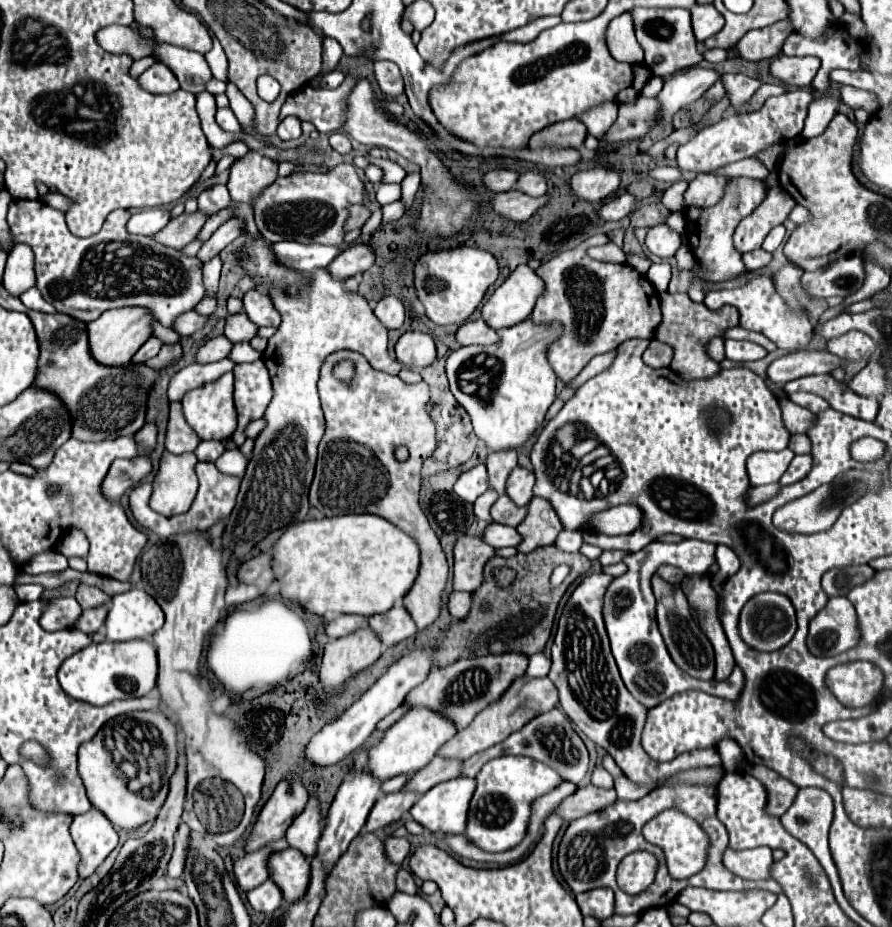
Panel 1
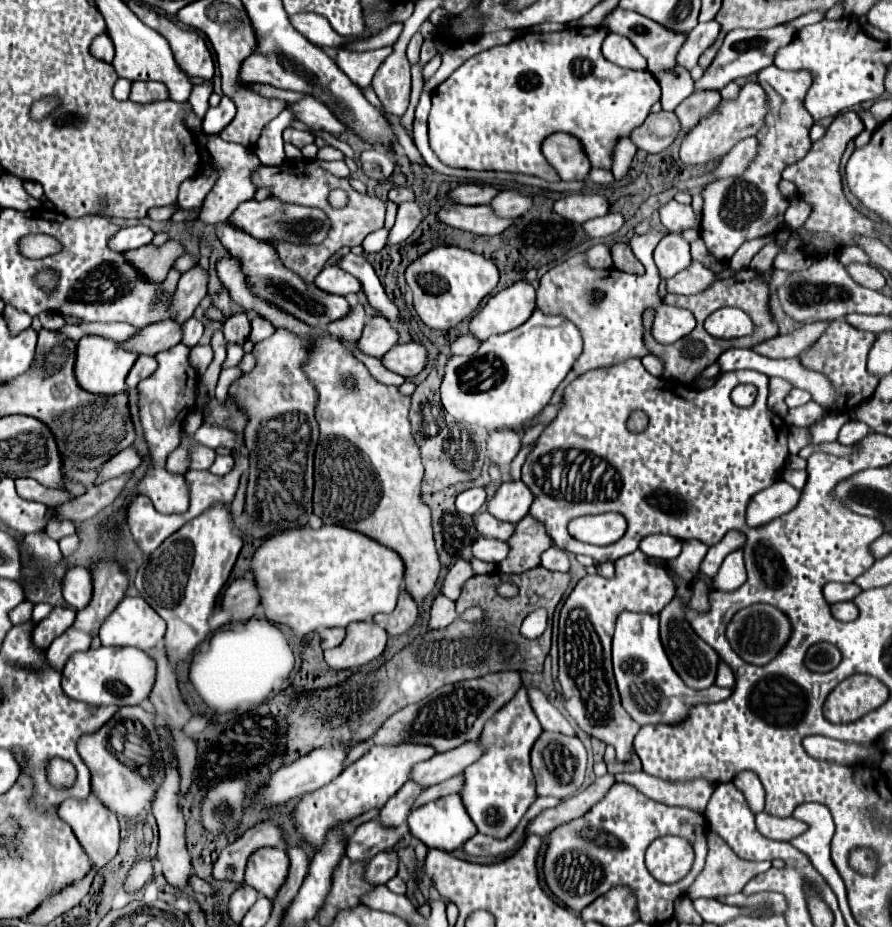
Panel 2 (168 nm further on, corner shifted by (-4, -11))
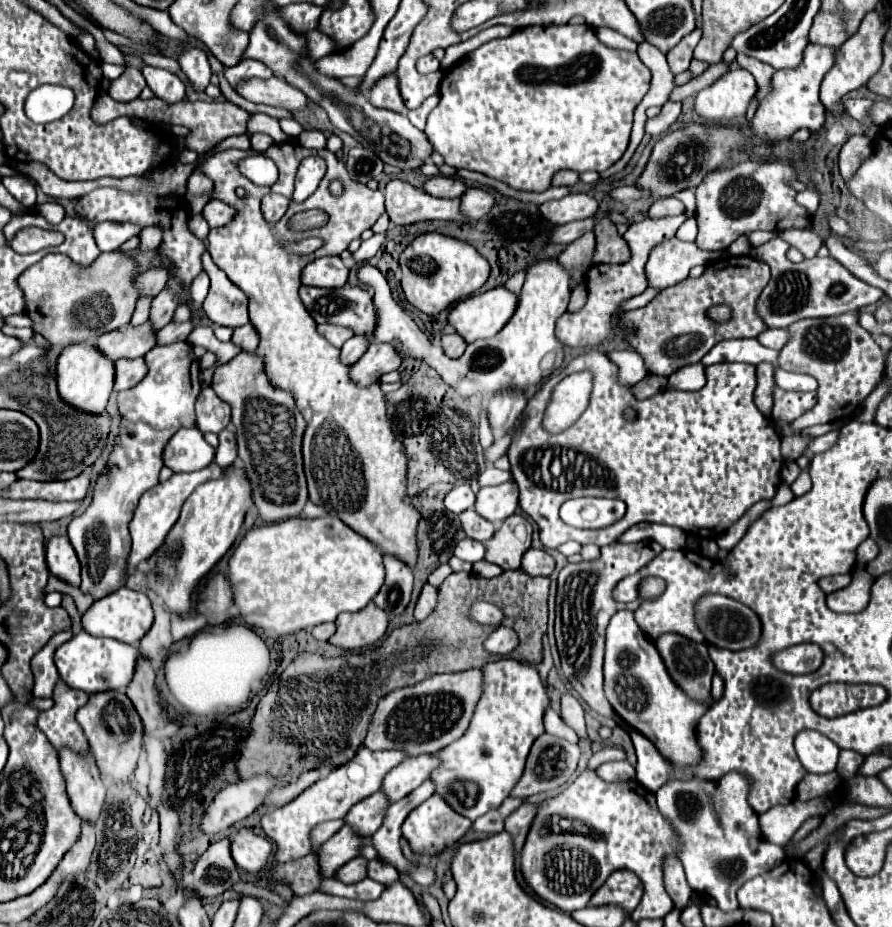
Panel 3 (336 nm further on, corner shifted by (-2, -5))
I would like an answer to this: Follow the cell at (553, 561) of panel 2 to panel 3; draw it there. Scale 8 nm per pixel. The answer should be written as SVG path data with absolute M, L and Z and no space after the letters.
M526 550L522 556L520 570L524 570L528 576L550 576L554 570L554 558L546 550Z

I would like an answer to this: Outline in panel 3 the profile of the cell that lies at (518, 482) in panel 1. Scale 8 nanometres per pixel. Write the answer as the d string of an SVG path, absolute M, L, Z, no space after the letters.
M514 482L480 488L476 494L476 512L498 526L514 514L518 506L518 496L518 486Z

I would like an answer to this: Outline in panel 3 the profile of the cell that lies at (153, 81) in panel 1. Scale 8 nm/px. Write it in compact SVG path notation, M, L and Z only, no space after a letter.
M128 66L122 72L120 78L110 82L108 94L110 94L110 98L114 98L118 102L130 102L130 100L140 96L144 86L146 86L146 80L144 80L142 72L138 68L134 68L134 66Z

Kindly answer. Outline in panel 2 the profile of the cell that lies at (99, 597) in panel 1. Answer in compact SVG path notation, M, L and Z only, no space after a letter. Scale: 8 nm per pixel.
M78 566L78 568L68 570L64 584L62 584L62 594L70 606L74 606L76 610L86 608L92 600L92 592L94 592L92 576L86 568Z

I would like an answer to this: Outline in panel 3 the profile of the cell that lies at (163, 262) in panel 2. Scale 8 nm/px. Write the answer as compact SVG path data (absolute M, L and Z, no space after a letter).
M120 250L100 254L86 268L74 266L64 254L48 254L20 274L18 286L24 292L26 314L34 322L34 332L42 334L52 346L66 348L130 322L138 300L138 292L132 286L136 274L134 260L126 258Z

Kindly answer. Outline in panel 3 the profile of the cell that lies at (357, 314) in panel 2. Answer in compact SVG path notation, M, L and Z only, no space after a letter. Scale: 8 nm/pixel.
M320 324L318 332L336 348L342 348L342 344L354 336L352 330L344 328L344 326L332 326L332 324Z

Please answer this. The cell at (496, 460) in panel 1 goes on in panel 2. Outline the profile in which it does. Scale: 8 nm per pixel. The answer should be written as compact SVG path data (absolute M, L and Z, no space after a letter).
M492 432L488 438L488 456L490 462L498 468L510 466L510 462L516 458L520 450L520 434L516 432Z

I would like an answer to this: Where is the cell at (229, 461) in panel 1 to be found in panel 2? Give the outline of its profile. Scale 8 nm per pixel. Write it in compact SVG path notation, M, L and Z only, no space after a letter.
M218 456L218 460L212 464L210 472L218 474L218 476L224 476L224 474L228 474L232 468L234 468L234 458L232 458L232 456Z

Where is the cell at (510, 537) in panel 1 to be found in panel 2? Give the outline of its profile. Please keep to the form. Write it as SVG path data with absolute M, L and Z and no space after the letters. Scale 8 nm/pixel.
M480 536L474 544L472 544L472 554L474 558L480 558L484 562L494 562L498 564L500 560L504 560L510 552L510 546L508 542L502 542L502 540L496 540L496 538L486 538L486 536Z

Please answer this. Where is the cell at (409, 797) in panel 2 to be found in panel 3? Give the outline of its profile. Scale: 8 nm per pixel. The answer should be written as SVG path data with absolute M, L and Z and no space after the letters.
M376 792L364 798L362 802L358 802L356 806L352 806L352 810L348 810L348 814L344 816L344 824L356 830L358 836L368 838L378 830L386 808L388 808L388 800L384 798L382 792Z

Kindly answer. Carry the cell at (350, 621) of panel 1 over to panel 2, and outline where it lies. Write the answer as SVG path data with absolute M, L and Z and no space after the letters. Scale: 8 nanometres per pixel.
M328 628L328 630L322 630L320 632L320 638L322 638L322 648L336 648L342 644L346 636L346 630L344 628Z

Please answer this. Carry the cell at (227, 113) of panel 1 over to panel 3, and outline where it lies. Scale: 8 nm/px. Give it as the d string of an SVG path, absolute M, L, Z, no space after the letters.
M246 58L244 62L232 66L232 68L226 68L226 80L234 86L236 82L244 80L244 78L270 78L272 76L272 70L268 66L262 66L260 60L252 60L252 58Z

